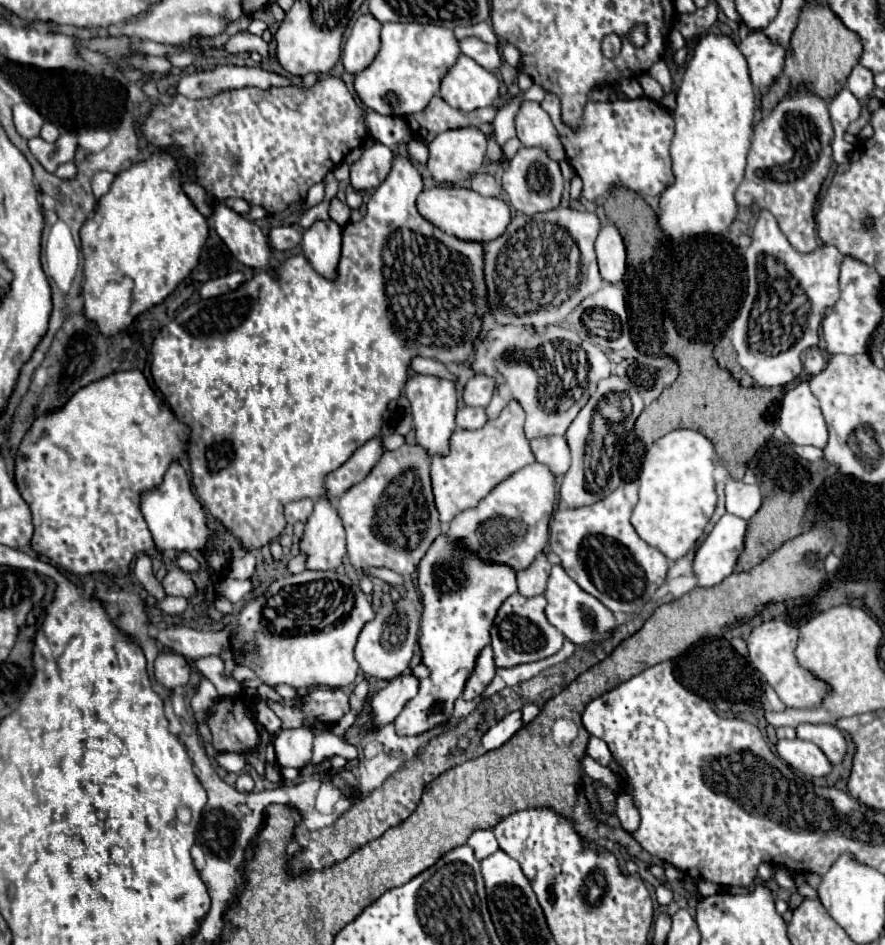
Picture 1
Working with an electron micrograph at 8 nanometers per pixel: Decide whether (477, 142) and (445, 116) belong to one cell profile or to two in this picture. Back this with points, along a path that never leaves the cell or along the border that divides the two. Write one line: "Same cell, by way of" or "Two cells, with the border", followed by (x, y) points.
Two cells, with the border (428, 143), (432, 142), (437, 134), (445, 132), (445, 130), (467, 126), (479, 128)

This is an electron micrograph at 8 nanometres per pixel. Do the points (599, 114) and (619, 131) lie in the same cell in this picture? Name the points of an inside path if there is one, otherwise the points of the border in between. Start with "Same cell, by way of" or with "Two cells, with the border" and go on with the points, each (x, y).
Same cell, by way of (609, 126)

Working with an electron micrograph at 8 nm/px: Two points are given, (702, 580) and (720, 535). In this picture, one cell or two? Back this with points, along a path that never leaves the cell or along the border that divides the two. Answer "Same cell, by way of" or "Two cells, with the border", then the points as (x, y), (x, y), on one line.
Same cell, by way of (715, 558)

